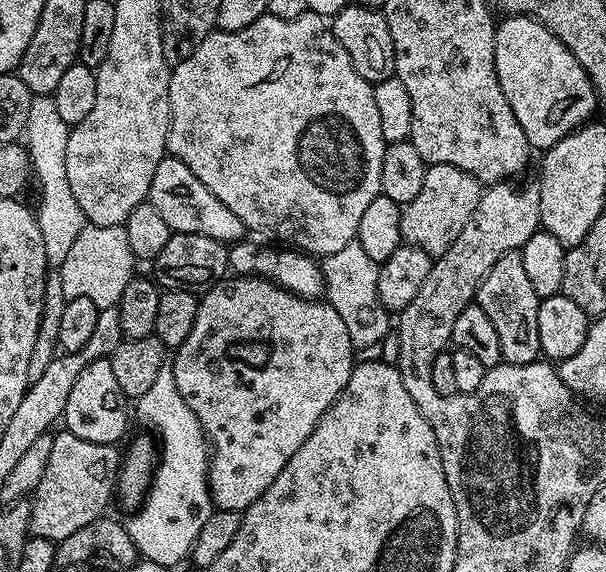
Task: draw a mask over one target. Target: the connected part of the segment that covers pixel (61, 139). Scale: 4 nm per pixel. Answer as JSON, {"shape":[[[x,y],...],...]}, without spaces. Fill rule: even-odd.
{"shape":[[[36,94],[33,97],[23,137],[33,164],[32,174],[36,181],[35,185],[39,187],[39,207],[36,206],[35,212],[43,236],[43,247],[46,248],[49,265],[55,269],[59,269],[67,259],[67,254],[71,251],[76,236],[87,223],[79,203],[76,202],[75,195],[72,194],[71,183],[67,178],[66,151],[70,128],[60,118],[52,96]]]}

